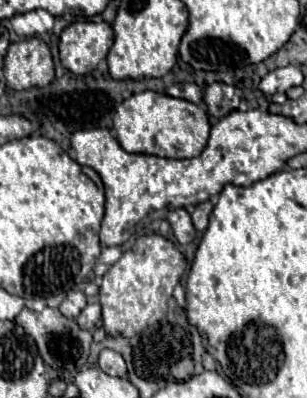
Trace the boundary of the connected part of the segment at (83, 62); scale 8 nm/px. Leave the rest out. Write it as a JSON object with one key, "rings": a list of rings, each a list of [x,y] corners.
{"rings":[[[72,22],[60,34],[60,62],[74,74],[88,74],[106,58],[114,44],[112,26],[106,22]]]}

